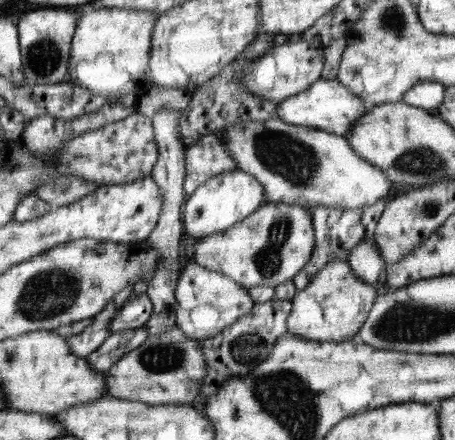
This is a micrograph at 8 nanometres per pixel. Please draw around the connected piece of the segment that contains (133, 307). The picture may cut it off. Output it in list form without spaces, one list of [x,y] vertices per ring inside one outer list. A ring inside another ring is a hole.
[[[133,293],[110,322],[110,334],[119,332],[125,327],[133,329],[143,327],[149,320],[153,307],[147,293],[139,293],[138,295]]]

